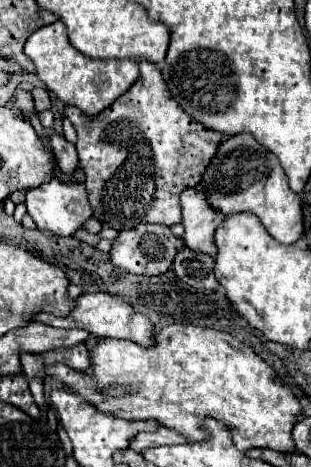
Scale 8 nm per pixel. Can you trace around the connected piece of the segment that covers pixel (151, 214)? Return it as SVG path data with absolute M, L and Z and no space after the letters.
M140 59L140 77L98 117L84 115L76 107L66 107L64 115L72 121L78 141L80 165L86 173L86 191L94 217L116 231L138 223L176 225L182 221L180 193L196 187L208 161L216 155L226 137L196 123L170 97L156 63Z

